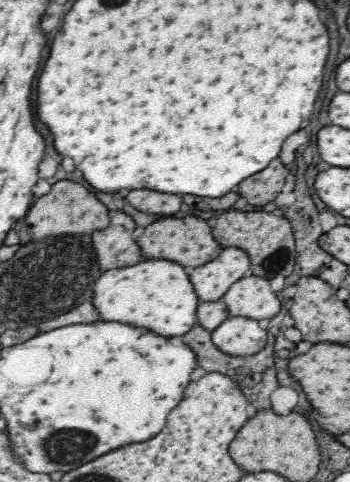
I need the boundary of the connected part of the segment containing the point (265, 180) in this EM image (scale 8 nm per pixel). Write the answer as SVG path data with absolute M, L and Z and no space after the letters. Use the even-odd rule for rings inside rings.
M276 158L266 168L243 180L236 191L239 197L246 198L248 204L262 207L272 202L282 192L284 180L290 172L294 172L294 169Z

